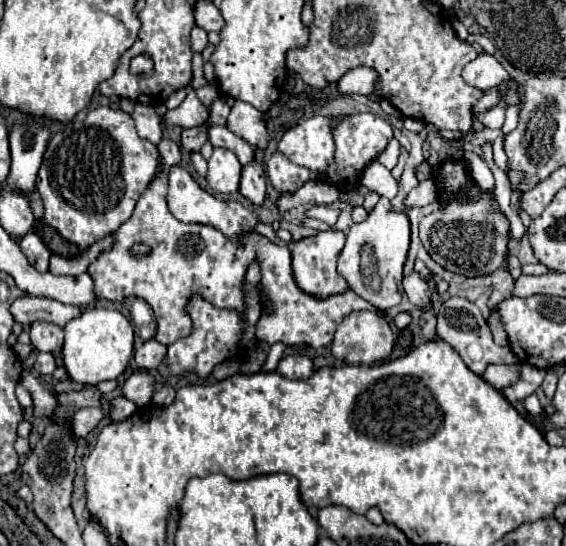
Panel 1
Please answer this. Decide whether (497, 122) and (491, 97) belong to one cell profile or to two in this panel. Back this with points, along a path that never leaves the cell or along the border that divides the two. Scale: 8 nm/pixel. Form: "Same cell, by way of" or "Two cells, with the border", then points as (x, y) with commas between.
Two cells, with the border (480, 116), (481, 114), (484, 114), (487, 110), (489, 110), (489, 108), (493, 108), (493, 106), (499, 104)

